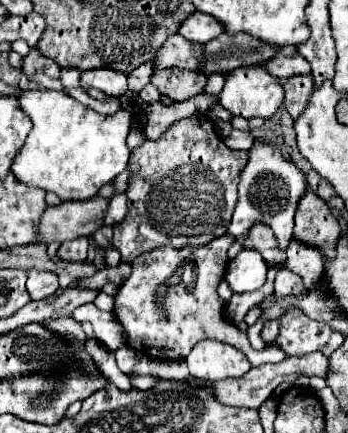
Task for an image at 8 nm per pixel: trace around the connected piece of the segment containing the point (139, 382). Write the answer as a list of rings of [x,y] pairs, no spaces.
[[[130,374],[130,380],[132,380],[132,386],[138,388],[138,390],[150,390],[156,382],[156,378],[150,378],[150,376],[136,376],[136,374]]]

